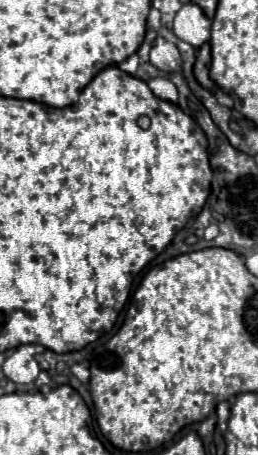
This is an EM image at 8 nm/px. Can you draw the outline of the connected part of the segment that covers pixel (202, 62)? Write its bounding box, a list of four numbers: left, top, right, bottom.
[195,43,213,89]

